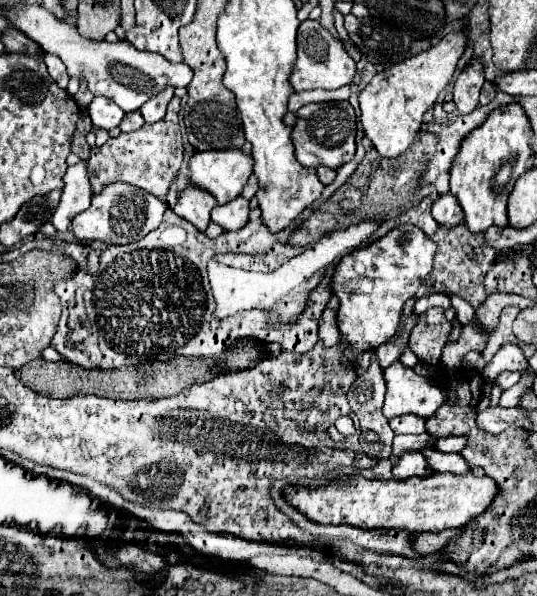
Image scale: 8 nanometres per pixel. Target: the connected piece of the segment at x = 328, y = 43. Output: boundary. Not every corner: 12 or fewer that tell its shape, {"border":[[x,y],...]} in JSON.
{"border":[[320,22],[298,28],[292,88],[350,84],[356,62]]}

